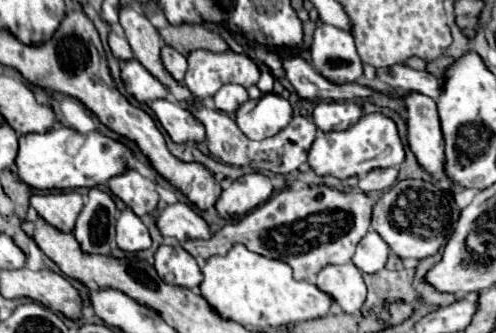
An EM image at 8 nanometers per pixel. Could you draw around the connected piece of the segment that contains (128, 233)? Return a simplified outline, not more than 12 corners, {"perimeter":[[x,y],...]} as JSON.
{"perimeter":[[131,208],[117,220],[117,246],[139,252],[151,246],[147,226]]}

